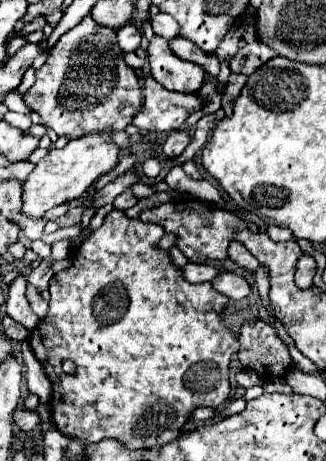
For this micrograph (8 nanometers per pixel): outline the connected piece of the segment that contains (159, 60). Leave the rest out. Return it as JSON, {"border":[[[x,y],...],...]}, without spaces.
{"border":[[[154,36],[148,44],[148,60],[152,78],[162,84],[166,90],[178,92],[198,92],[204,82],[204,72],[198,64],[180,60],[170,50],[168,42],[162,36]]]}

